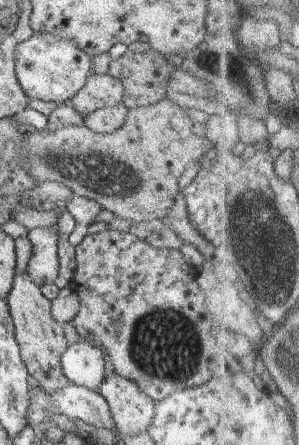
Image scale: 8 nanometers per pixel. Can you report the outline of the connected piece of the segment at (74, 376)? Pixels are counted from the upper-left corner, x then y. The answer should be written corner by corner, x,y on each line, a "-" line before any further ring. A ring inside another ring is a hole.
81,339
66,348
61,366
70,383
97,390
104,378
104,353
98,346

